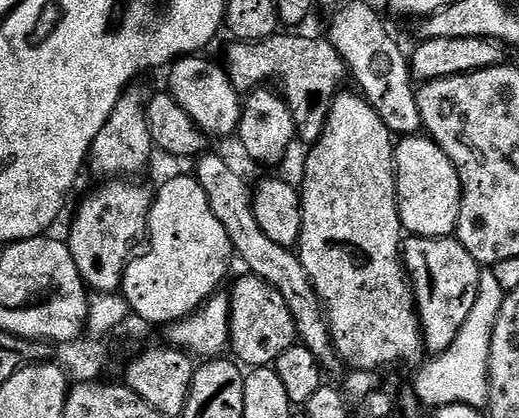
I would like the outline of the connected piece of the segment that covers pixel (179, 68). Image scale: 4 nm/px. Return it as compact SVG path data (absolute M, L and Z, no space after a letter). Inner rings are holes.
M182 56L168 67L169 86L168 93L173 99L195 120L195 124L210 139L225 138L236 135L237 125L241 119L242 95L231 84L228 74L220 65L217 66L205 56Z

